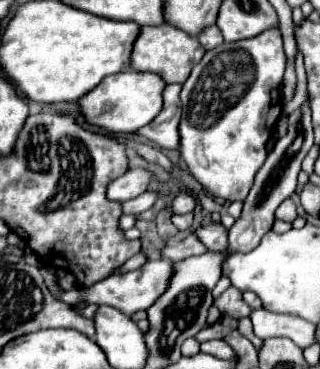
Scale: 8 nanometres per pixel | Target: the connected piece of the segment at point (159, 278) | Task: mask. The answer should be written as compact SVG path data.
M155 260L155 262L147 262L143 264L139 270L135 272L127 272L127 274L113 274L97 284L93 284L93 288L74 288L70 291L62 291L57 284L56 277L48 272L44 266L41 267L44 282L50 292L57 295L62 302L71 306L85 302L88 304L107 304L113 306L117 310L121 310L123 314L131 316L137 310L147 310L159 296L161 292L165 292L165 284L169 282L171 276L171 260Z

